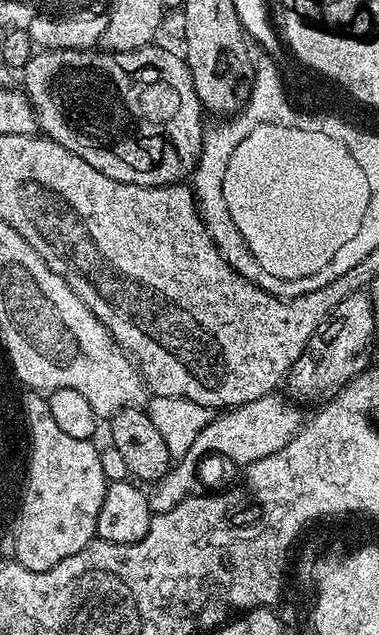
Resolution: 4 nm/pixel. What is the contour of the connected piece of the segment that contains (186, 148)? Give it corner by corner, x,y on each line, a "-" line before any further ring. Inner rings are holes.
156,47
135,48
132,52
79,52
65,48
37,51
22,70
22,88
36,111
39,131
49,140
78,154
82,162
90,162
90,166
106,174
106,178
114,178
114,182
164,188
168,184
187,181
200,160
206,124
200,121
201,109
183,55
176,53
175,56
168,48

